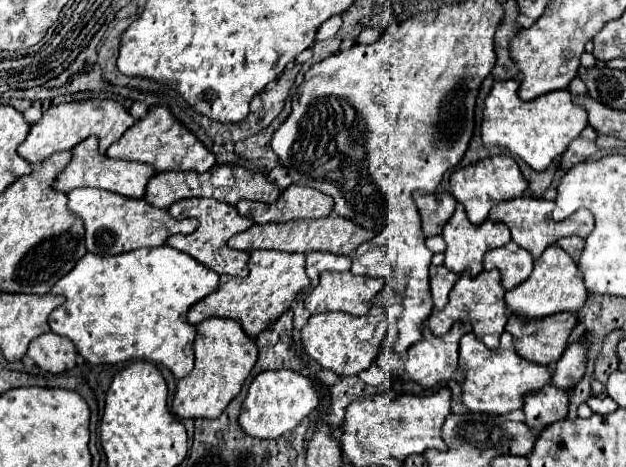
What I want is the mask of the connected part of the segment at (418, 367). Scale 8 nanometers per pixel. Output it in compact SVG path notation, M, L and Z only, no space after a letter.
M463 321L455 323L449 329L449 333L445 333L441 337L437 337L429 329L425 329L423 331L423 339L417 341L415 345L411 345L405 357L399 357L395 351L379 351L377 363L385 371L387 377L391 377L397 371L403 371L407 379L417 381L423 387L433 387L433 385L437 385L441 381L449 381L449 379L462 382L464 380L464 374L459 364L459 339L461 339L463 333L469 333L469 331L471 331L471 325L469 323L463 323Z

